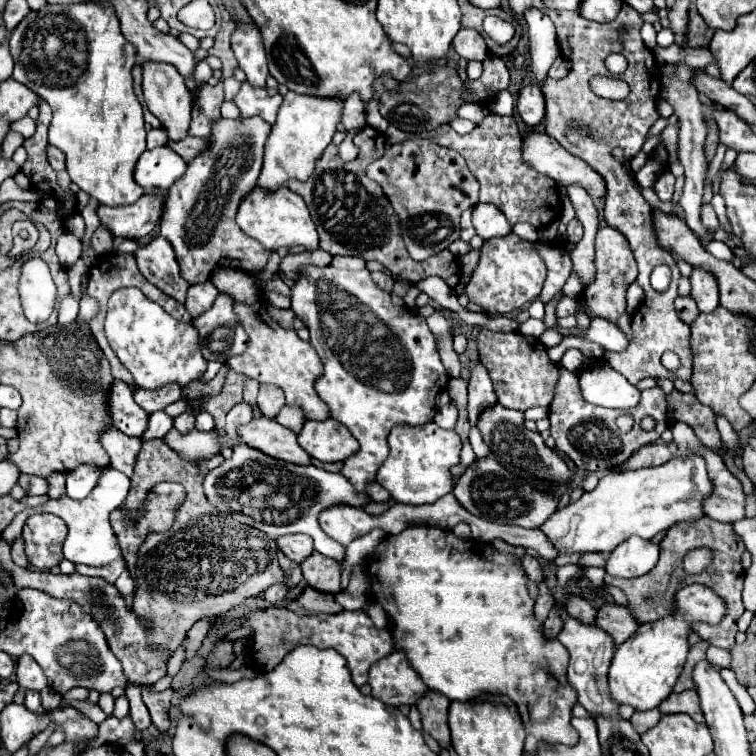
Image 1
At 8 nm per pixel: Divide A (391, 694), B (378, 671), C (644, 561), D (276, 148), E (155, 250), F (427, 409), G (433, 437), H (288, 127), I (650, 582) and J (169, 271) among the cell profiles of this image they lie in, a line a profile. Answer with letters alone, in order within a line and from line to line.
A B
C
D H
E J
F
G
I

